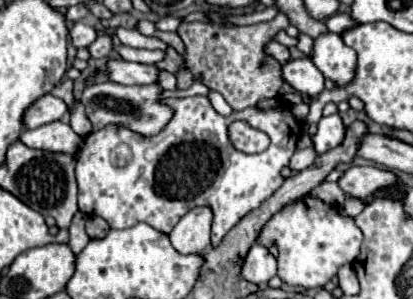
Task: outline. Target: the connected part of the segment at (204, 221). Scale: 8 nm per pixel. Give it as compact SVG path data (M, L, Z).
M195 207L171 229L169 241L181 255L203 253L211 247L209 231L211 211L207 207Z

